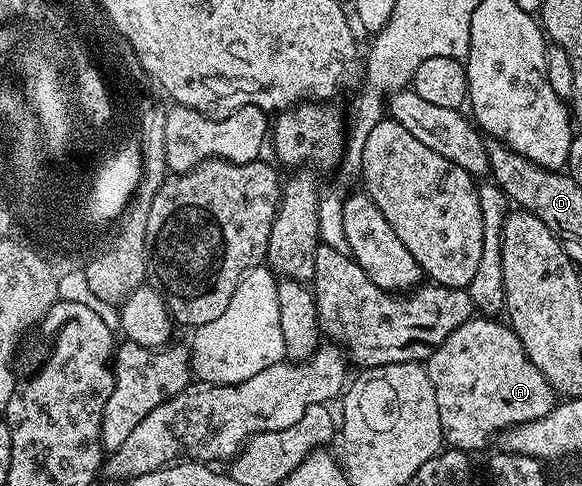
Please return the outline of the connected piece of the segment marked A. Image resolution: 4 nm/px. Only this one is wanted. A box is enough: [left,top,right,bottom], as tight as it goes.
[425,317,557,453]

